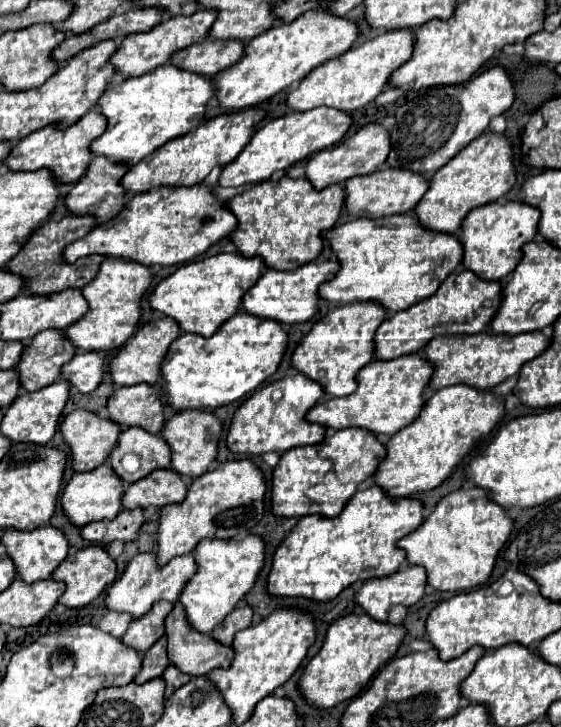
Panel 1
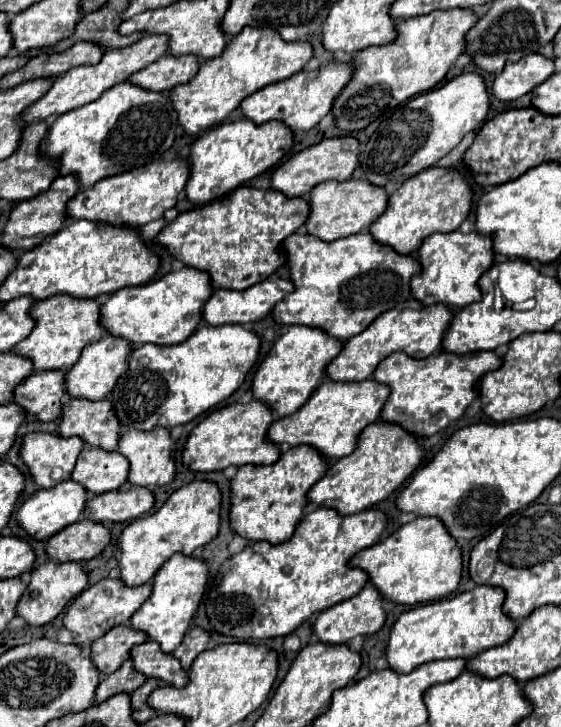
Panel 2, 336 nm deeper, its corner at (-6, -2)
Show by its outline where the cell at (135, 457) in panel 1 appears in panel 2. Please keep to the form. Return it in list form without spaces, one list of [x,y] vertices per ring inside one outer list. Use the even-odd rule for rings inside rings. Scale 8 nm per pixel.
[[[85,446],[79,454],[71,478],[91,494],[103,494],[127,482],[127,458],[121,452],[107,452],[103,448]]]

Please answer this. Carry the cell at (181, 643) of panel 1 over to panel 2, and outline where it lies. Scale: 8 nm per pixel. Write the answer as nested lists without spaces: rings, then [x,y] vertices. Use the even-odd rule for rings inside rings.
[[[145,642],[131,650],[135,670],[143,672],[149,678],[159,678],[167,684],[183,688],[189,684],[189,674],[181,668],[181,662],[173,654],[165,654],[157,642]]]

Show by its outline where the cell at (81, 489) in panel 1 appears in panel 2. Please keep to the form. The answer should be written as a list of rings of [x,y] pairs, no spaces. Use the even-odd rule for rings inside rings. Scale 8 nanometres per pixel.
[[[63,480],[47,490],[37,490],[29,500],[23,502],[23,506],[17,510],[17,522],[21,528],[27,530],[27,534],[35,540],[49,540],[59,530],[63,530],[69,524],[75,524],[83,518],[83,512],[87,508],[89,494],[83,484],[77,484],[75,480]]]

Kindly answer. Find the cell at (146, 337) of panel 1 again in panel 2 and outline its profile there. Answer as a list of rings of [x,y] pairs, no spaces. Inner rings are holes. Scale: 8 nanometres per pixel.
[[[105,334],[99,342],[89,344],[81,352],[79,362],[67,372],[67,392],[75,398],[87,398],[87,400],[107,398],[113,392],[119,376],[123,376],[123,372],[127,372],[131,352],[133,352],[133,344],[129,340],[121,340],[119,336]]]

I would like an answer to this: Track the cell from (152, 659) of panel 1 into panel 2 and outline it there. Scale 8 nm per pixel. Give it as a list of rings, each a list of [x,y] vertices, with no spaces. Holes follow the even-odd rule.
[[[127,660],[119,670],[115,670],[113,674],[109,674],[107,678],[101,680],[95,696],[97,702],[103,702],[119,692],[135,692],[135,688],[139,688],[139,684],[143,684],[147,680],[147,676],[143,676],[141,672],[137,672],[131,664],[131,660]]]

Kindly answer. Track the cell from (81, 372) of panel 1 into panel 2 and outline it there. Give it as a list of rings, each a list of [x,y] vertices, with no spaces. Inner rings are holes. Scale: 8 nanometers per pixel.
[[[63,370],[33,372],[17,386],[15,402],[29,414],[35,414],[39,420],[57,420],[63,412],[61,400],[65,392]]]

